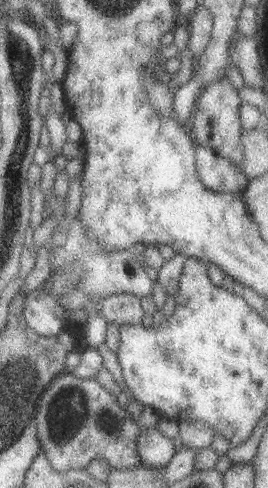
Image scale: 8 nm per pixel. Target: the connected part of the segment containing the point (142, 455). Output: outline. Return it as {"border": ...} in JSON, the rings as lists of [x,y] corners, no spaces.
{"border":[[[148,427],[136,437],[136,454],[142,465],[164,467],[177,449],[175,441],[163,436],[156,427]]]}

